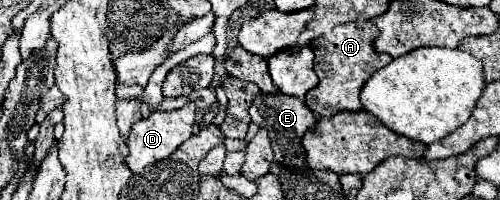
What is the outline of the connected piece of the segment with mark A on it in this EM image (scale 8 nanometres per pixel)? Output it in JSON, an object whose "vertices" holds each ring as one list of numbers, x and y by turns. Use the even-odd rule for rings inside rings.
{"vertices":[[362,20,362,22,348,22,348,24,340,24,336,28,334,34,330,36,322,36,312,44,312,50,316,54,316,64,314,64,314,72,318,74,320,82,316,88,312,88,306,94,306,106,320,114,320,116,334,116,340,110,360,110,360,88,364,86,364,82,380,68,384,68,386,64,392,62,392,58,388,54,380,54,374,50,372,40,376,38,378,28,374,26,374,22,370,20]]}

